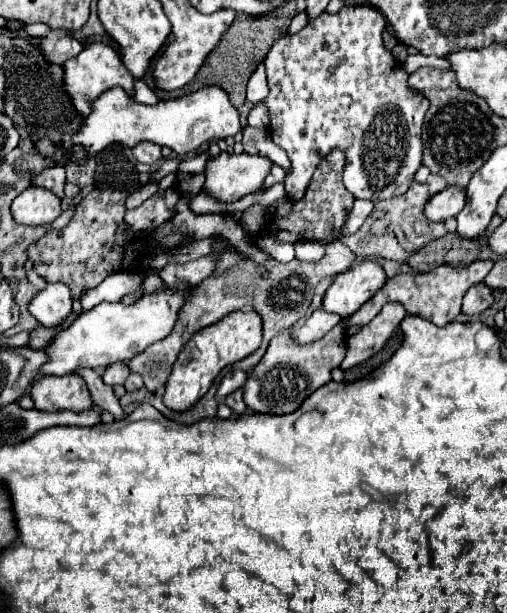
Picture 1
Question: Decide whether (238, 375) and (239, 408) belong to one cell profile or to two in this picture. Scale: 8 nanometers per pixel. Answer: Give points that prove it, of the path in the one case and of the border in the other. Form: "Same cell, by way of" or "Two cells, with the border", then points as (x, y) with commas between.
Two cells, with the border (224, 402), (225, 398), (229, 396), (229, 394), (232, 394), (233, 392), (235, 392), (235, 390), (243, 389)

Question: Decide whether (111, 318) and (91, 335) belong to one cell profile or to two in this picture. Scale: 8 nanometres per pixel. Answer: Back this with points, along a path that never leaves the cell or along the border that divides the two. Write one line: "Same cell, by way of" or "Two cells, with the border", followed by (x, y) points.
Same cell, by way of (105, 328)

